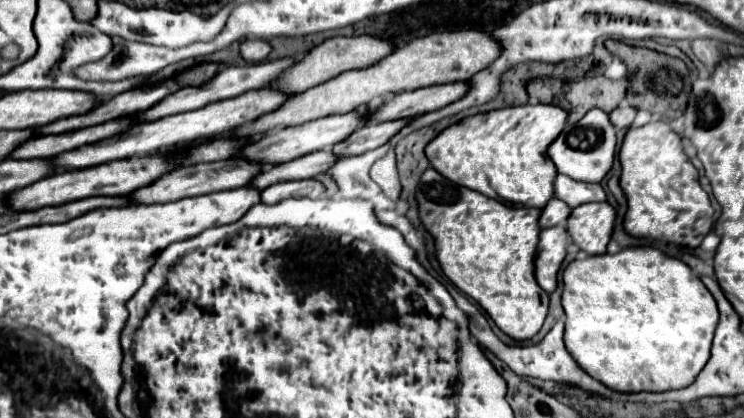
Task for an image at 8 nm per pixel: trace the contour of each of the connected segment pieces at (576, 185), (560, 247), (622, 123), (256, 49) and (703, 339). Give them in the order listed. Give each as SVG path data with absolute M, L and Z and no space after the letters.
M558 175L554 179L554 197L568 203L572 209L590 201L606 201L606 193L600 183L582 183L566 175Z
M556 225L550 229L540 231L540 243L534 259L534 273L538 285L546 291L552 293L556 289L556 279L558 271L562 267L562 261L566 257L566 245L568 245L568 233L564 225Z
M622 105L622 107L618 107L618 109L614 109L614 111L610 113L610 121L616 125L616 129L624 129L624 127L630 127L630 125L632 125L636 113L638 113L638 111L636 111L634 107Z
M248 39L240 45L240 57L246 61L246 63L262 63L268 53L270 53L270 45L268 41L258 41L258 39Z
M626 247L616 255L592 255L574 259L562 273L566 311L564 341L570 355L598 381L618 391L670 391L688 387L710 359L710 347L718 325L718 305L692 269L676 257L654 247Z

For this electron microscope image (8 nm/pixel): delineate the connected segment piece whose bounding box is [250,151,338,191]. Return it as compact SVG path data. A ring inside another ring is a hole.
M316 151L316 153L308 153L304 157L298 157L294 161L288 161L284 165L274 165L270 169L262 169L252 181L250 185L258 191L266 189L268 185L274 183L282 183L282 181L298 181L298 179L312 179L318 173L324 173L326 169L330 169L330 165L334 165L338 161L338 157L334 157L332 151Z

